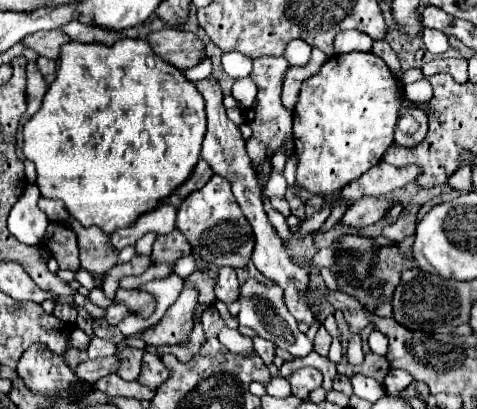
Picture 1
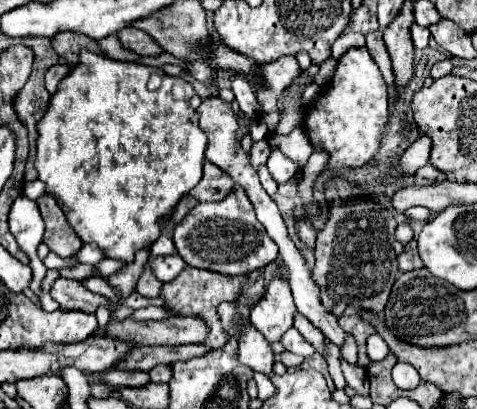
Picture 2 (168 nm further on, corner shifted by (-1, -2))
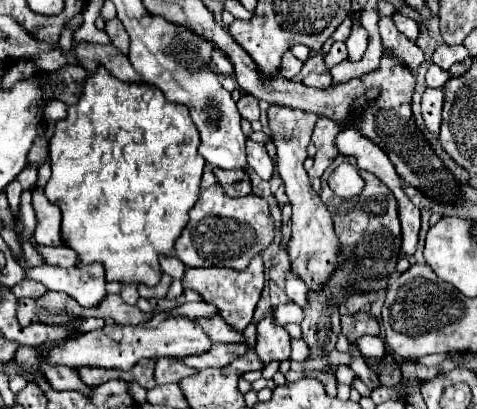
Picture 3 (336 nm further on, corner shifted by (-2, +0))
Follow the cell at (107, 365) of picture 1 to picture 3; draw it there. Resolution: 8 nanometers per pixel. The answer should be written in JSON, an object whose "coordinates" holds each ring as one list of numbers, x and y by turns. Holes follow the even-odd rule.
{"coordinates":[[212,344,210,352,202,352,202,356,186,356,186,360,178,360,190,368,204,370,204,368,224,368,234,358,246,352,244,344]]}

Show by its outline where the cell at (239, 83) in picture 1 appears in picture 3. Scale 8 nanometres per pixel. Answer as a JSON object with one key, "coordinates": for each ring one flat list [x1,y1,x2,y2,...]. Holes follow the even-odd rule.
{"coordinates":[[214,184,204,190,190,210,190,220,174,244,174,254,186,266,222,266,232,270,244,270,254,256,266,250,274,240,274,224,266,200,260,196,230,198]]}

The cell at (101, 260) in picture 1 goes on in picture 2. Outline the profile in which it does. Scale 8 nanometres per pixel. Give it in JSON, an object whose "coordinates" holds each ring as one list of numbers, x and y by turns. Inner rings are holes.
{"coordinates":[[49,252,47,258,43,260,43,264,45,264,45,268,55,268,55,270,59,270,59,268,69,268,69,266,77,264,77,260,73,260,73,258,61,258,61,256]]}

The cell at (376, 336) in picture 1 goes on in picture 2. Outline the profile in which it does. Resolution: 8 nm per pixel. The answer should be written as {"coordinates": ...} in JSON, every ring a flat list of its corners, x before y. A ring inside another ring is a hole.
{"coordinates":[[379,334,369,336,369,340,367,340,367,356,369,356,369,360,371,360,371,362,379,362,379,360,383,360,387,354,389,354,389,348,387,348,385,340,383,340]]}

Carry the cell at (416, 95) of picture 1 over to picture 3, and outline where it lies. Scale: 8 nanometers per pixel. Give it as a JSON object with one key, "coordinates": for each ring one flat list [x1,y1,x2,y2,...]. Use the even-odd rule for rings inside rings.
{"coordinates":[[432,64,428,68,428,72,426,72,426,86,430,86,430,88,442,88,448,78,450,76,448,76,446,70,442,70,442,68,438,68,438,66]]}

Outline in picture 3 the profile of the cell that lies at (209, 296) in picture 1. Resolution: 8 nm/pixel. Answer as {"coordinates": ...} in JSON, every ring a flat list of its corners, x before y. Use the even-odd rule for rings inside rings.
{"coordinates":[[256,256,250,262,250,266,242,272,230,270,230,268,186,268,186,276,182,278,182,286,186,290,198,292,204,302,218,308,220,316,232,328,238,328,238,332,244,332,244,328,252,320,256,302,258,302,260,292,264,288,264,264,262,264,262,258]]}

